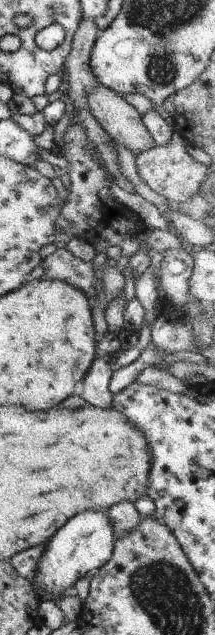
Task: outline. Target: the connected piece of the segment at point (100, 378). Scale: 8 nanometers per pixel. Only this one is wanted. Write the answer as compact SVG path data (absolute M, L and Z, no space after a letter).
M111 355L94 357L83 377L82 393L79 395L88 405L105 409L111 404L111 392L108 383L113 373L110 367Z

